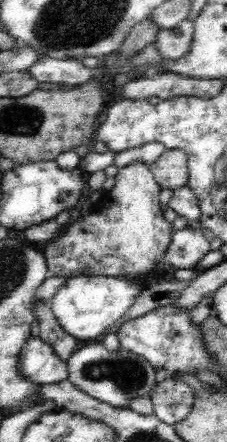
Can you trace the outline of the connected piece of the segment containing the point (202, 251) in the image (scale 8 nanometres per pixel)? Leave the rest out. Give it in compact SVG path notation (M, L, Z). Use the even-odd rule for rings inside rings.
M192 227L182 228L172 236L163 260L177 269L192 268L198 260L202 260L210 252L210 243L203 232Z

